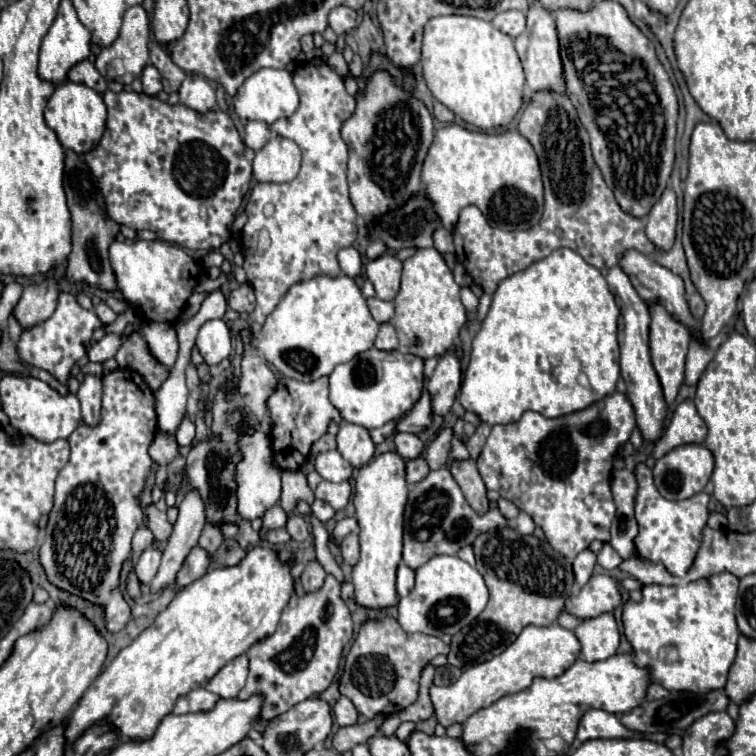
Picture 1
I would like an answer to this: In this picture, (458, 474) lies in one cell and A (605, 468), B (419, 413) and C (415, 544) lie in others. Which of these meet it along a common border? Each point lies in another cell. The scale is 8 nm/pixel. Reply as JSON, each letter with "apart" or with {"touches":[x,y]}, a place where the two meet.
{"A":{"touches":[482,479]},"B":"apart","C":{"touches":[463,494]}}

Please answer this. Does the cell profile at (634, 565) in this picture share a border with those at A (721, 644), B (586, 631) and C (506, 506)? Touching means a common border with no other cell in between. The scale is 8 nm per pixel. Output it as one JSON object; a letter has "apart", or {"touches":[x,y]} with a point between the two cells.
{"A":{"touches":[661,585]},"B":"apart","C":"apart"}

